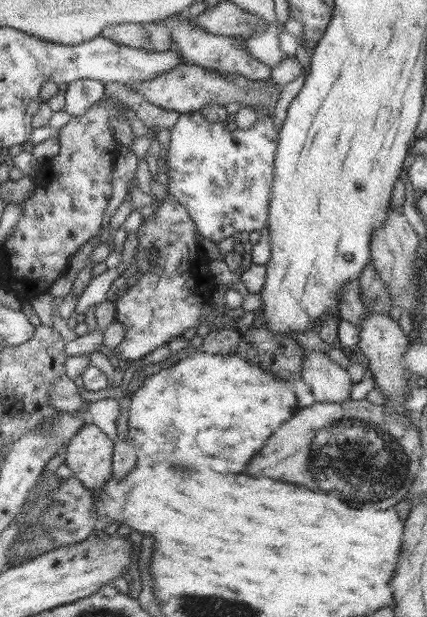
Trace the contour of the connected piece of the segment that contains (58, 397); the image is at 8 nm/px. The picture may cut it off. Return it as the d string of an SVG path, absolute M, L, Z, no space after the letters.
M67 374L59 375L49 389L49 405L69 414L75 414L80 410L88 411L89 403L82 400L80 390Z

